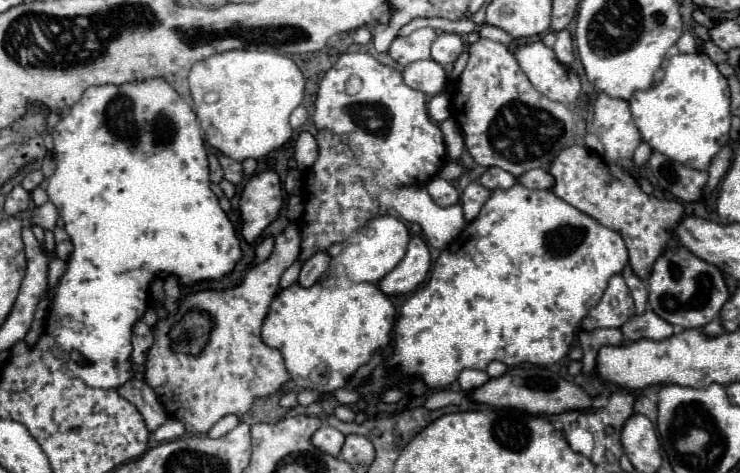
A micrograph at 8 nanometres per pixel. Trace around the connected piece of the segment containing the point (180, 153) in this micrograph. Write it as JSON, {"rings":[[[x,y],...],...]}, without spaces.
{"rings":[[[152,77],[146,81],[130,81],[130,83],[122,83],[122,85],[98,85],[98,87],[86,89],[82,99],[74,107],[67,108],[60,113],[60,123],[54,127],[52,137],[54,137],[53,154],[56,169],[54,175],[48,179],[46,191],[48,191],[50,201],[56,205],[60,217],[64,219],[64,229],[72,239],[74,251],[67,261],[66,273],[62,275],[62,279],[56,287],[56,293],[52,299],[52,309],[50,309],[50,319],[48,319],[50,323],[48,323],[46,333],[50,333],[56,339],[58,347],[64,353],[78,351],[84,355],[84,359],[86,359],[84,365],[72,363],[66,355],[66,365],[72,375],[80,377],[90,387],[116,389],[132,377],[132,369],[130,369],[130,361],[128,361],[130,353],[132,353],[130,335],[132,335],[134,323],[144,317],[146,297],[148,297],[146,289],[148,289],[150,281],[154,277],[166,277],[166,275],[176,275],[180,279],[180,283],[186,283],[186,285],[202,281],[202,279],[220,279],[222,275],[232,271],[234,265],[238,263],[238,259],[242,255],[240,239],[236,237],[234,225],[230,223],[226,213],[220,209],[218,197],[210,191],[208,155],[206,155],[206,147],[204,147],[204,139],[200,133],[196,113],[192,111],[192,105],[186,99],[182,99],[178,95],[178,91],[172,89],[172,85],[164,77]]]}

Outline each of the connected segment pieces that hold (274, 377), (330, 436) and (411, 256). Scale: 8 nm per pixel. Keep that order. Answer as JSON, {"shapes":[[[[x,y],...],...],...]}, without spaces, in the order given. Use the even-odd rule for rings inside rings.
{"shapes":[[[[290,223],[276,237],[272,255],[264,263],[252,267],[238,285],[228,289],[202,289],[188,293],[181,299],[177,314],[168,315],[152,327],[154,345],[148,351],[144,363],[146,367],[144,381],[152,387],[166,413],[182,421],[186,431],[206,433],[214,423],[218,423],[228,413],[240,417],[250,409],[254,397],[270,397],[278,393],[288,381],[288,371],[284,367],[282,353],[262,343],[260,325],[268,313],[272,297],[278,291],[282,273],[298,259],[298,255],[300,255],[300,231],[294,223]],[[177,315],[182,315],[182,319],[176,325],[178,335],[174,345],[180,345],[182,351],[198,355],[194,357],[194,361],[190,357],[190,367],[194,367],[194,379],[190,367],[182,365],[180,357],[170,349],[169,332],[177,322]]],[[[322,425],[314,437],[312,437],[312,443],[320,449],[320,451],[326,451],[328,455],[334,455],[338,457],[340,451],[342,451],[342,443],[346,441],[346,437],[334,429],[334,427],[328,427],[328,425]]],[[[412,237],[402,263],[380,281],[380,289],[390,295],[410,293],[426,280],[431,266],[428,245],[420,237]]]]}

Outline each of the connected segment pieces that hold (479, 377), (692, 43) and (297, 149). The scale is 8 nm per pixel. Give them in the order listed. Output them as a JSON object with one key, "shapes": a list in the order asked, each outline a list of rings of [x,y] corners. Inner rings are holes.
{"shapes":[[[[464,369],[458,377],[458,383],[462,387],[462,391],[472,391],[480,385],[484,385],[490,377],[486,375],[486,371],[478,371],[478,369]]],[[[684,33],[684,35],[678,39],[676,47],[678,47],[680,53],[694,53],[694,51],[696,51],[696,39],[694,39],[690,33]]],[[[302,131],[296,139],[296,145],[294,145],[294,159],[296,159],[296,167],[300,171],[306,171],[314,165],[318,157],[318,147],[316,147],[316,139],[312,133],[308,131]]]]}

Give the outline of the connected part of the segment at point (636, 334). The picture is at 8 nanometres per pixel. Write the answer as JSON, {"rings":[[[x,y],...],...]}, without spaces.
{"rings":[[[644,311],[642,315],[634,315],[630,317],[622,327],[620,327],[624,339],[628,341],[638,341],[642,337],[646,339],[666,339],[674,333],[674,327],[670,323],[666,323],[664,319],[660,319],[658,315],[654,315],[654,311]]]}

